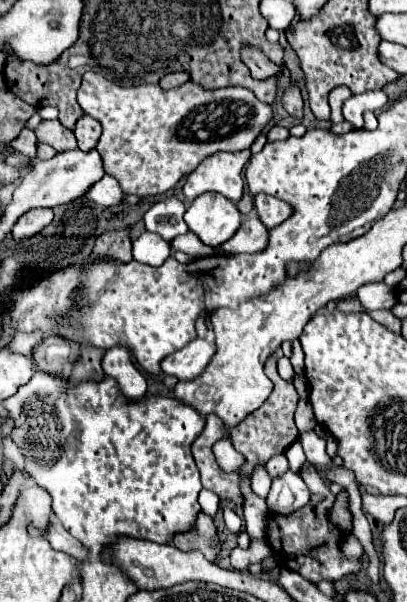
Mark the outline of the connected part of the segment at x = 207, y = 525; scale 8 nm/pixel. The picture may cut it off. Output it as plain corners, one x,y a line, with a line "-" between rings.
206,513
198,515
198,523
196,523
194,531
176,535
172,543
180,551
202,551
202,555
214,563
216,563
216,557
220,553
220,541
216,535
214,519

